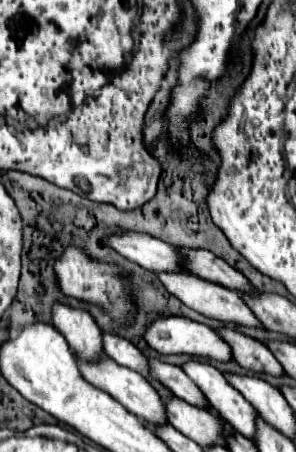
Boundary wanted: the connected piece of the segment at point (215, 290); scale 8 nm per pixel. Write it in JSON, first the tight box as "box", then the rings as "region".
{"box":[158,272,264,328],"region":[[[158,272],[158,278],[160,278],[160,282],[166,286],[166,290],[170,294],[174,294],[188,308],[200,312],[206,318],[212,318],[212,320],[218,320],[218,322],[224,322],[224,324],[238,324],[238,326],[248,326],[248,328],[264,328],[264,326],[260,326],[260,320],[252,314],[252,310],[248,308],[248,304],[244,302],[244,298],[238,292],[222,288],[220,284],[214,284],[214,282],[202,280],[202,278],[194,276],[194,274],[178,274],[178,272],[176,274],[168,274],[168,272],[160,274]]]}

